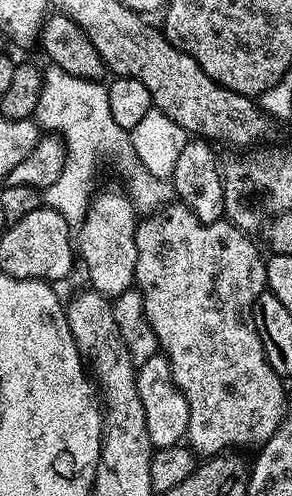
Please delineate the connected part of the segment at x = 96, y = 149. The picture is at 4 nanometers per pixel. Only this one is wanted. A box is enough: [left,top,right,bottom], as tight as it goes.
[40,65,176,226]

